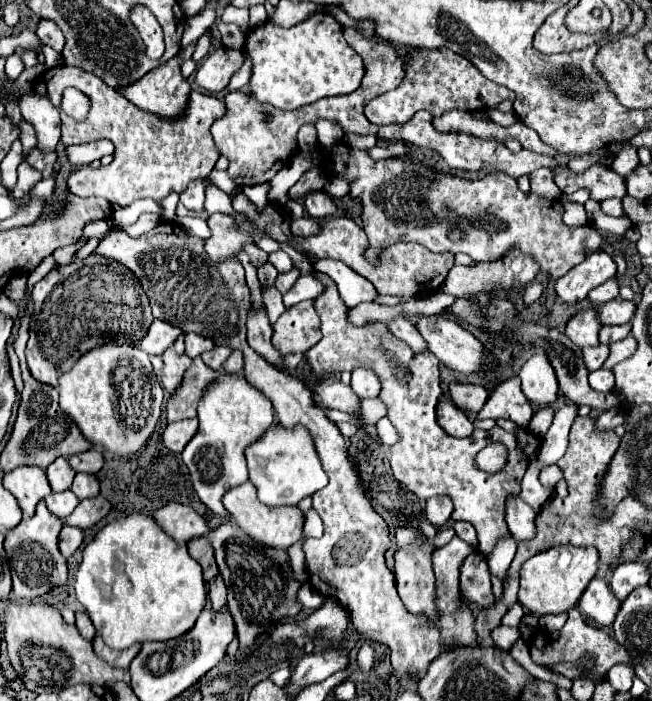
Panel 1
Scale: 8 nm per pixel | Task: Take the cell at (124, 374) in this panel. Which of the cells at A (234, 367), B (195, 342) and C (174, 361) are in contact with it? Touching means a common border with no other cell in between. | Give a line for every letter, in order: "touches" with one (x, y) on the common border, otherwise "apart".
A: apart
B: apart
C: touches (161, 384)

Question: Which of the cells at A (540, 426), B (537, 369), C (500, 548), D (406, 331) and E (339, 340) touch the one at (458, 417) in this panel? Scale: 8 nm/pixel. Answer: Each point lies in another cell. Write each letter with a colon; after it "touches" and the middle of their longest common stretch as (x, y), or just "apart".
A: apart
B: apart
C: apart
D: apart
E: touches (442, 427)

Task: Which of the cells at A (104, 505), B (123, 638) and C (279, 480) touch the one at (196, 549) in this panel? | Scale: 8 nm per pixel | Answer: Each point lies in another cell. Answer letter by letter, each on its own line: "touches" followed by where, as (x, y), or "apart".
A: apart
B: touches (196, 561)
C: apart

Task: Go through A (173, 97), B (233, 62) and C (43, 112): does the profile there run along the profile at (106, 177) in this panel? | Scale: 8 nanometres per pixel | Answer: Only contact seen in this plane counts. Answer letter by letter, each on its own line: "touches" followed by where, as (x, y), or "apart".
A: touches (154, 112)
B: touches (206, 92)
C: touches (60, 126)

